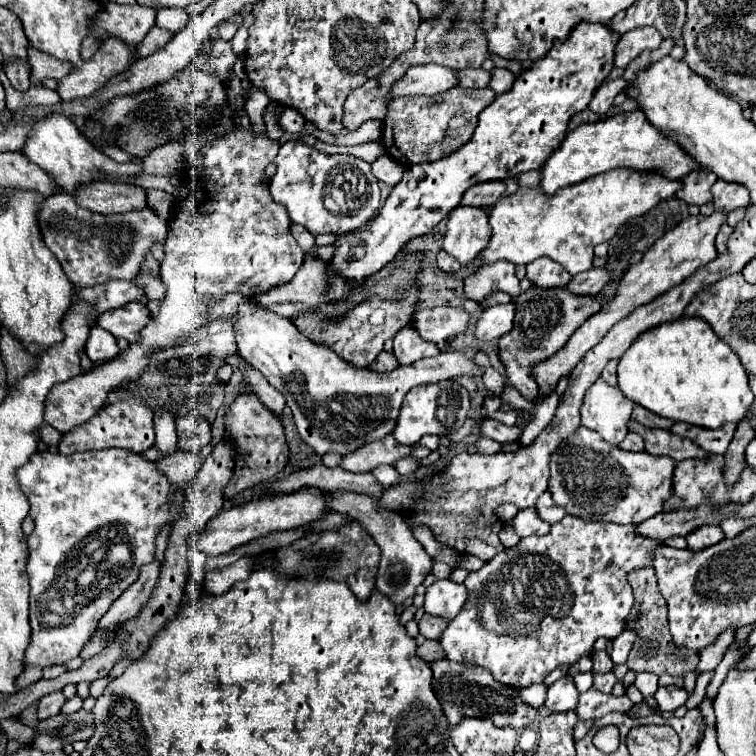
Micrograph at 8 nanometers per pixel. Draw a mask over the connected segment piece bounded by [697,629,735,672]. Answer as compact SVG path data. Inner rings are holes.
M729 629L727 633L721 633L721 635L725 635L725 637L718 637L716 643L700 653L697 672L711 671L717 667L726 653L727 647L735 639L735 629Z

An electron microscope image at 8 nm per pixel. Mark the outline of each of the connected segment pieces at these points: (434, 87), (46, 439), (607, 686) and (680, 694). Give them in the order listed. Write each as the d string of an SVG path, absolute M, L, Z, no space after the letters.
M443 65L411 67L407 75L391 89L393 97L401 95L437 95L459 85L459 73Z
M44 424L38 429L38 436L41 441L49 446L58 446L61 433L50 425Z
M611 671L605 675L593 675L593 689L601 691L601 693L611 693L615 683L617 683L617 677Z
M669 685L669 687L659 687L657 693L655 693L655 699L657 699L657 705L663 713L671 713L673 709L685 705L687 701L687 691L681 689L681 687L675 687L675 685Z

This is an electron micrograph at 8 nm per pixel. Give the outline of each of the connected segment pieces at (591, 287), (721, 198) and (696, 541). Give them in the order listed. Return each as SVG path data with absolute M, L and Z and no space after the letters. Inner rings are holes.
M601 267L575 275L567 285L567 289L577 295L595 295L599 293L599 289L603 289L603 285L607 285L607 269Z
M717 181L713 185L713 205L715 211L731 213L733 209L747 207L751 203L747 187L739 183L727 183L727 181Z
M703 525L703 527L695 529L693 533L689 533L685 539L687 539L691 551L701 551L701 549L707 549L707 547L723 541L725 535L719 525Z

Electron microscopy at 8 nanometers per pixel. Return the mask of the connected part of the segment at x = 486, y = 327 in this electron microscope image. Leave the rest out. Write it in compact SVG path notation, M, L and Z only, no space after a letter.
M513 303L487 307L487 309L483 311L481 319L477 321L475 337L481 339L481 341L499 339L501 335L505 335L505 333L513 327L513 315L515 315Z

